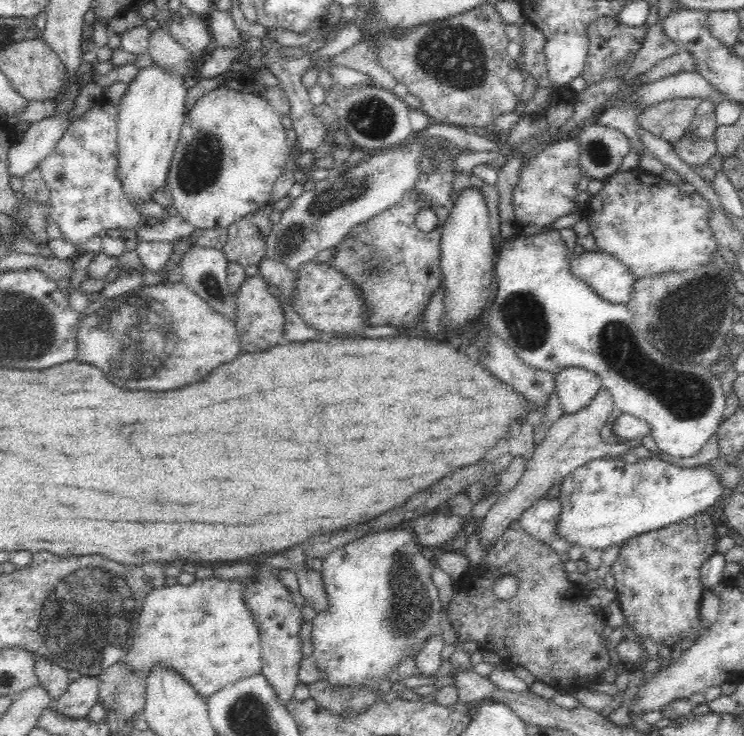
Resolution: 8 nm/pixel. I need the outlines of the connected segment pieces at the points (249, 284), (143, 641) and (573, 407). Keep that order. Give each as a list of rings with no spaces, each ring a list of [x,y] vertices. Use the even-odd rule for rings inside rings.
[[[256,273],[246,277],[235,294],[235,327],[240,336],[240,346],[246,352],[258,352],[268,350],[270,346],[284,345],[288,342],[284,337],[284,312],[282,304],[268,290],[269,284],[263,276]]]
[[[209,576],[196,579],[190,585],[176,583],[152,590],[146,596],[142,612],[138,616],[138,626],[134,628],[132,644],[129,654],[120,659],[120,662],[132,669],[137,676],[147,679],[150,669],[154,666],[175,670],[205,699],[226,686],[234,685],[242,678],[261,674],[260,631],[254,625],[252,614],[244,603],[240,580],[224,580]]]
[[[580,366],[560,369],[554,377],[563,414],[574,414],[586,406],[603,386],[596,373]]]

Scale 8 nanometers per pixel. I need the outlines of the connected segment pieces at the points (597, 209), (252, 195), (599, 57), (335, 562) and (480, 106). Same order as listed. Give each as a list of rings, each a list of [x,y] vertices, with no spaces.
[[[637,167],[627,172],[616,172],[604,187],[590,197],[583,208],[583,219],[590,225],[597,248],[612,255],[622,262],[636,280],[660,273],[682,272],[690,267],[712,263],[712,255],[718,253],[718,242],[710,231],[708,216],[712,214],[712,206],[697,192],[692,196],[680,193],[682,185],[670,184],[662,176],[646,173]]]
[[[226,83],[200,97],[185,114],[179,139],[168,170],[166,186],[178,217],[196,229],[227,230],[233,222],[267,205],[275,182],[291,155],[281,115],[260,94]]]
[[[602,16],[596,22],[590,22],[586,26],[590,46],[588,46],[586,64],[582,72],[586,86],[619,76],[615,68],[622,61],[628,63],[628,65],[634,62],[636,53],[640,50],[646,38],[647,30],[645,24],[642,24],[642,26],[626,26],[617,17],[610,16]]]
[[[407,521],[400,522],[399,524],[390,526],[388,530],[381,529],[378,532],[368,534],[368,536],[363,536],[346,544],[346,546],[341,546],[336,548],[334,552],[325,556],[323,560],[323,565],[321,567],[321,573],[323,578],[323,589],[326,591],[327,596],[327,609],[325,611],[318,611],[313,616],[311,620],[312,632],[310,638],[312,644],[314,645],[314,650],[312,650],[312,657],[316,661],[316,668],[322,674],[322,681],[326,681],[328,685],[334,686],[354,686],[360,687],[363,683],[368,680],[375,680],[382,682],[382,680],[393,680],[397,675],[397,667],[408,658],[413,658],[414,653],[420,651],[428,642],[428,638],[432,634],[441,634],[442,622],[447,616],[447,611],[444,611],[442,607],[442,602],[438,597],[438,589],[431,579],[431,563],[428,559],[424,557],[421,553],[421,545],[417,543],[415,534],[409,530],[407,526]]]
[[[484,2],[472,10],[450,18],[436,19],[411,29],[400,29],[399,35],[390,35],[373,47],[380,66],[387,70],[396,82],[405,84],[410,94],[420,98],[420,109],[430,118],[436,118],[441,123],[473,129],[490,125],[497,116],[516,110],[519,96],[510,91],[505,82],[511,71],[512,60],[506,52],[508,42],[506,23],[502,21],[495,5]]]

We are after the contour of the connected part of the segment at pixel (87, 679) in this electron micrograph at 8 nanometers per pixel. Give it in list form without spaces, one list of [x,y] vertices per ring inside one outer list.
[[[80,676],[72,682],[66,693],[53,701],[53,708],[67,718],[82,719],[88,717],[91,708],[98,702],[99,679],[92,676]]]

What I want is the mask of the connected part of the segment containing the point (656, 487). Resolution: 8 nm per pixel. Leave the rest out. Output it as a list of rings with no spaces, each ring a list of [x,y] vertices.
[[[652,456],[631,464],[622,459],[590,460],[562,480],[557,497],[562,510],[556,535],[585,550],[604,550],[639,534],[711,510],[725,495],[724,488],[717,474],[707,465],[680,467]]]

